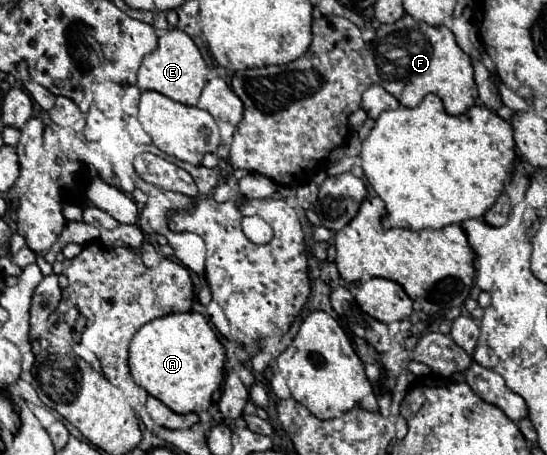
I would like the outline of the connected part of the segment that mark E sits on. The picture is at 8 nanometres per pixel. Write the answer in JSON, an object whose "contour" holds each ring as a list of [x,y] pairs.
{"contour":[[[169,29],[157,39],[157,47],[143,57],[137,73],[137,87],[141,91],[157,91],[177,103],[197,105],[197,99],[207,83],[209,69],[193,39],[181,29]]]}

